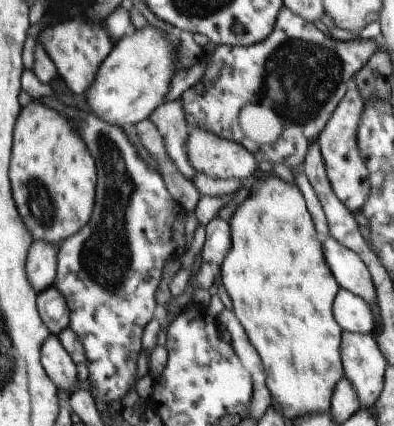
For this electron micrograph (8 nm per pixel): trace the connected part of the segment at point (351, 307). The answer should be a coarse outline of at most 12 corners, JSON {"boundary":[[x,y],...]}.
{"boundary":[[341,288],[333,316],[342,331],[374,334],[372,308]]}

